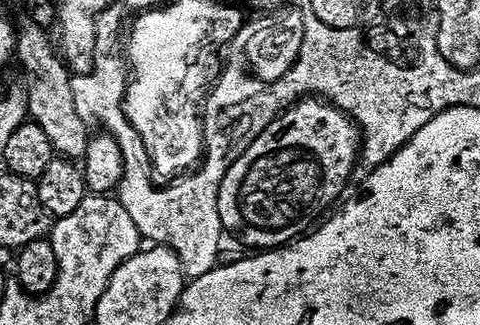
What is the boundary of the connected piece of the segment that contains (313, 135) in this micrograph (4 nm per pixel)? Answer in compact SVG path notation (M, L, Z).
M317 96L299 97L273 118L268 128L264 128L264 132L260 132L260 136L256 136L256 140L252 140L246 151L231 164L228 172L224 172L224 180L218 189L223 231L227 235L235 234L246 246L254 246L250 248L273 248L293 242L339 201L338 193L350 182L359 149L359 127L344 111Z

